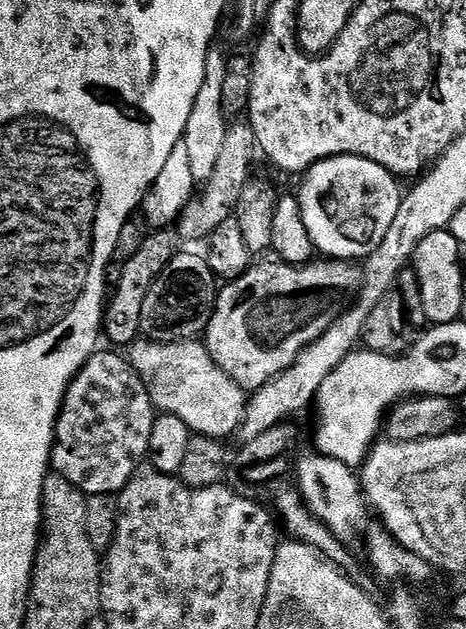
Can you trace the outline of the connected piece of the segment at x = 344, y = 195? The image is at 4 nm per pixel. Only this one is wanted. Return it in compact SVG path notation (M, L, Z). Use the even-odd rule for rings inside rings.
M333 155L330 159L322 159L319 163L313 163L301 179L302 188L296 191L296 196L304 226L314 243L315 252L331 259L362 261L372 254L376 245L384 241L384 236L396 217L396 209L400 209L404 194L403 188L398 188L399 180L388 169L359 155Z

